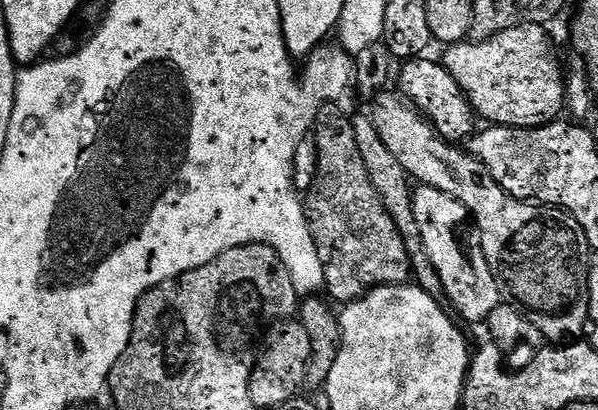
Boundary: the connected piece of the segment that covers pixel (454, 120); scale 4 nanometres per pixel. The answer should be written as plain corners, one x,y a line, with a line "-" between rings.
421,57
419,59
407,60
407,62
401,66
404,67
401,71
399,68
399,94
407,99
408,102
411,103
429,123
431,123
433,129
436,130
442,138
448,140
448,142
453,145
463,144
465,141
471,139
478,130
478,116
476,110
472,108
467,97
462,93
458,83
454,81
454,77
450,77
450,73
444,68
443,62
436,60
435,63
434,60
428,58
429,57

